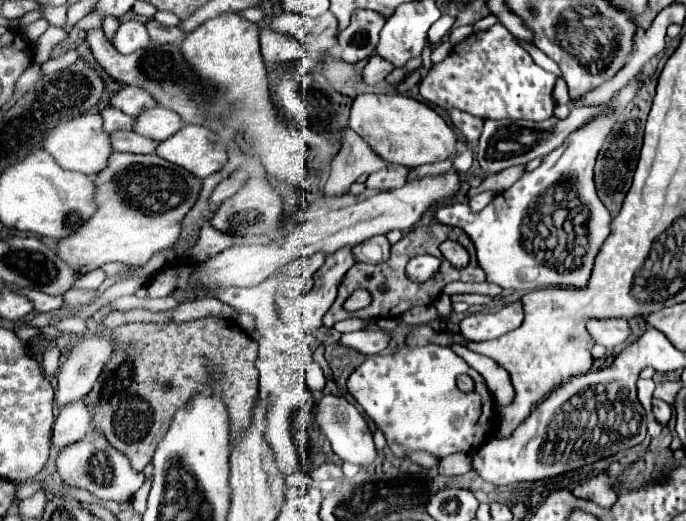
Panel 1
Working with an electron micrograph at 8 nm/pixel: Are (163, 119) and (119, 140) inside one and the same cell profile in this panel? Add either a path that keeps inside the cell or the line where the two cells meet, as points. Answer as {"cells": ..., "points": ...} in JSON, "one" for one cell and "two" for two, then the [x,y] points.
{"cells":"two","points":[[133,130],[160,143]]}

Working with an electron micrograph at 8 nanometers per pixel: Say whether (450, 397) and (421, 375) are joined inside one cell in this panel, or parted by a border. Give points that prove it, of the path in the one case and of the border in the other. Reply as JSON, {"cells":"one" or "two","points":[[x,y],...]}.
{"cells":"one","points":[[434,387]]}

